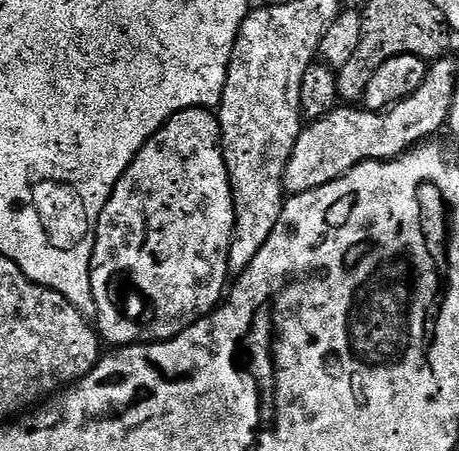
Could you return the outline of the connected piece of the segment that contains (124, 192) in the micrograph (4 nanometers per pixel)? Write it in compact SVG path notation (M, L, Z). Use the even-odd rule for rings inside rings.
M187 108L162 124L147 139L147 144L135 156L135 160L125 170L125 174L117 182L105 210L99 215L99 225L95 227L95 249L91 259L91 289L95 299L93 320L97 331L104 341L111 346L130 346L133 344L158 344L179 336L204 316L211 315L219 307L228 287L227 252L231 249L231 235L235 229L235 203L231 193L231 179L227 173L227 163L223 157L219 122L214 111L205 108Z

